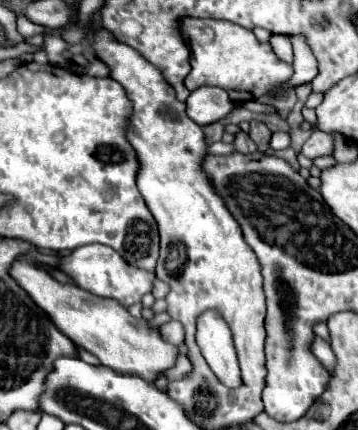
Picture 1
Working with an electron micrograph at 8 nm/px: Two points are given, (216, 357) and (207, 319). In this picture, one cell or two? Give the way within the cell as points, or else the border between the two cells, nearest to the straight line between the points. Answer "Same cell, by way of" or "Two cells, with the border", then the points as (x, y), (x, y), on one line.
Same cell, by way of (217, 338)

